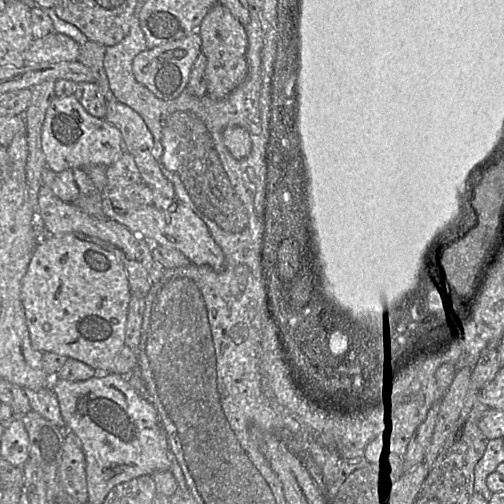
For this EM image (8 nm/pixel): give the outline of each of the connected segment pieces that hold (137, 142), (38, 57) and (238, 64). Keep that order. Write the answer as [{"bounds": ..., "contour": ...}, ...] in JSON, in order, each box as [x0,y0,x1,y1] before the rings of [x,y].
[{"bounds":[105,99,176,198],"contour":[[[114,99],[107,102],[105,120],[121,132],[124,151],[134,157],[141,181],[157,195],[176,198],[173,184],[165,177],[154,156],[154,139],[142,117],[128,105]]]},{"bounds":[25,32,80,63],"contour":[[[53,32],[33,40],[25,51],[26,63],[58,63],[78,59],[80,44],[70,36]]]},{"bounds":[197,3,248,99],"contour":[[[217,3],[205,16],[197,33],[202,40],[201,53],[207,60],[204,74],[206,95],[212,99],[224,99],[244,81],[248,72],[246,28],[226,7]]]}]

